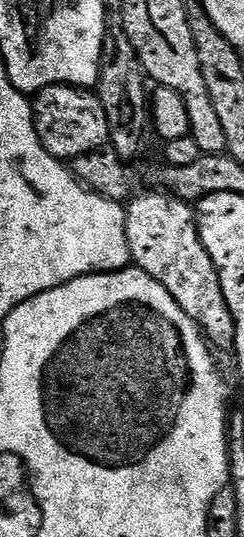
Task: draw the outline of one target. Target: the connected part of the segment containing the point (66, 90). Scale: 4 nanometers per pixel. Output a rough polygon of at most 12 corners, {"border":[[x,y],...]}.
{"border":[[52,84],[35,93],[42,146],[71,162],[109,143],[95,91]]}

